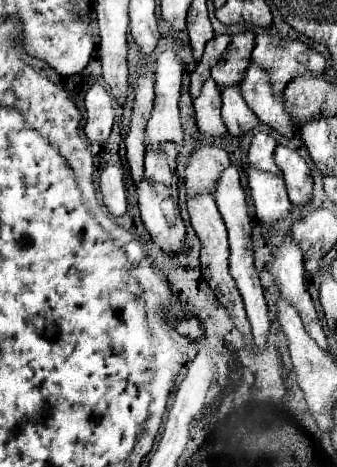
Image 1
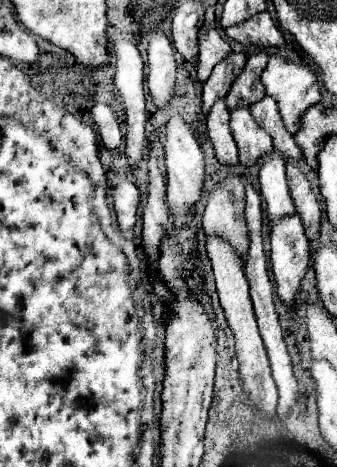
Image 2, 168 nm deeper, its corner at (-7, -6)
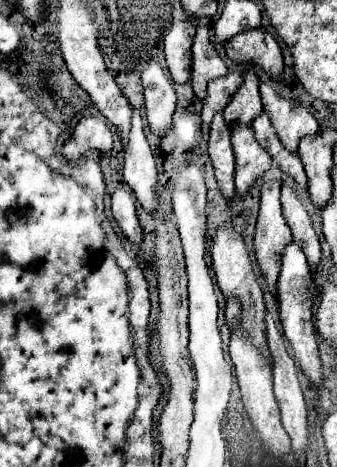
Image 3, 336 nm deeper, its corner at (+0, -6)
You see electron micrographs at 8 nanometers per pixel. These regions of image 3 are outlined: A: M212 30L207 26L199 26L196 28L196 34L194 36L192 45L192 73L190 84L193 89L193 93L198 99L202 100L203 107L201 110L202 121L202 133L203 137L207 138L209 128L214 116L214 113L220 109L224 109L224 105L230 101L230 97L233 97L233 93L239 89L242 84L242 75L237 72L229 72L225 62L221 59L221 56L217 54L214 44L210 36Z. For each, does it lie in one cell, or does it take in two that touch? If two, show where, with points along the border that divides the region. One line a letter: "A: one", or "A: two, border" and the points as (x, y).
A: two, border (228, 72), (222, 76), (213, 77), (206, 83), (203, 100)

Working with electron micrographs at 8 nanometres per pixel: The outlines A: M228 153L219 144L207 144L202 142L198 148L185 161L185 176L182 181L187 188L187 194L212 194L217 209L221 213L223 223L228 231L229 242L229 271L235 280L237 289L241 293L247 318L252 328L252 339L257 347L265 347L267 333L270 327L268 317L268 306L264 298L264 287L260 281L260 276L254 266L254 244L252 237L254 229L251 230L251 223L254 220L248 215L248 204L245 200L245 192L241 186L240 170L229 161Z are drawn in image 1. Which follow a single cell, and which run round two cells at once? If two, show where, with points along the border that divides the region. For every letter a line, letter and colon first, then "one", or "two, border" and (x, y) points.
A: two, border (230, 164), (218, 175), (212, 194)

